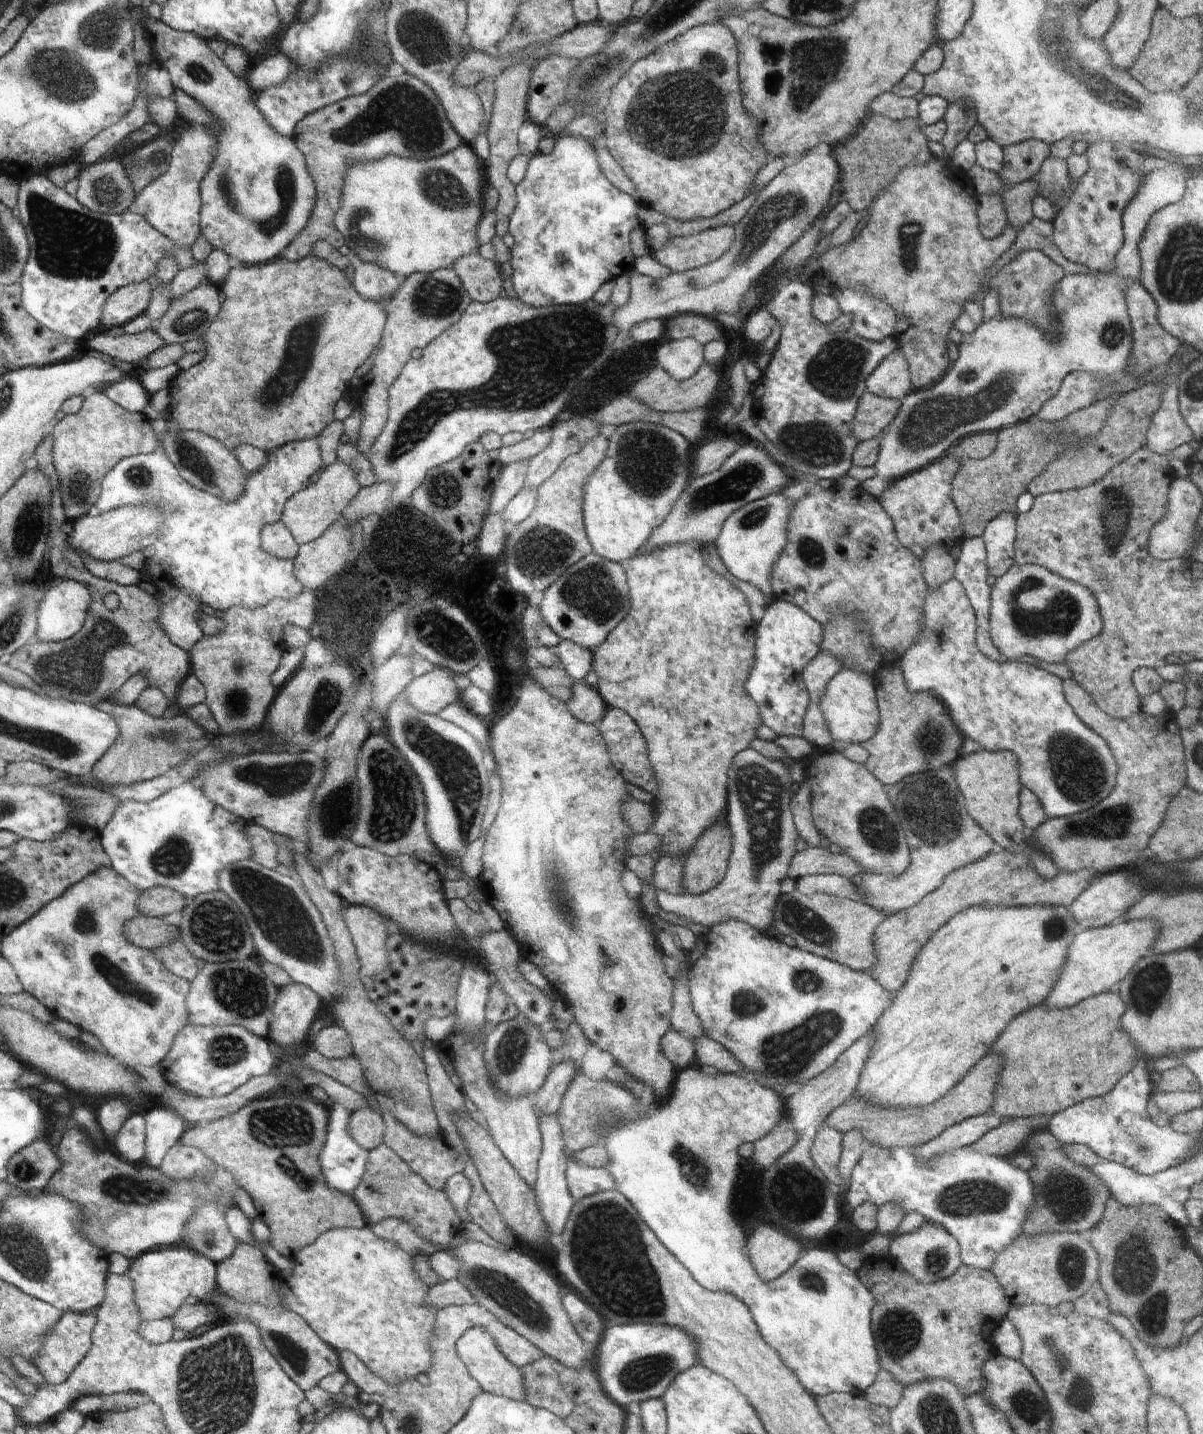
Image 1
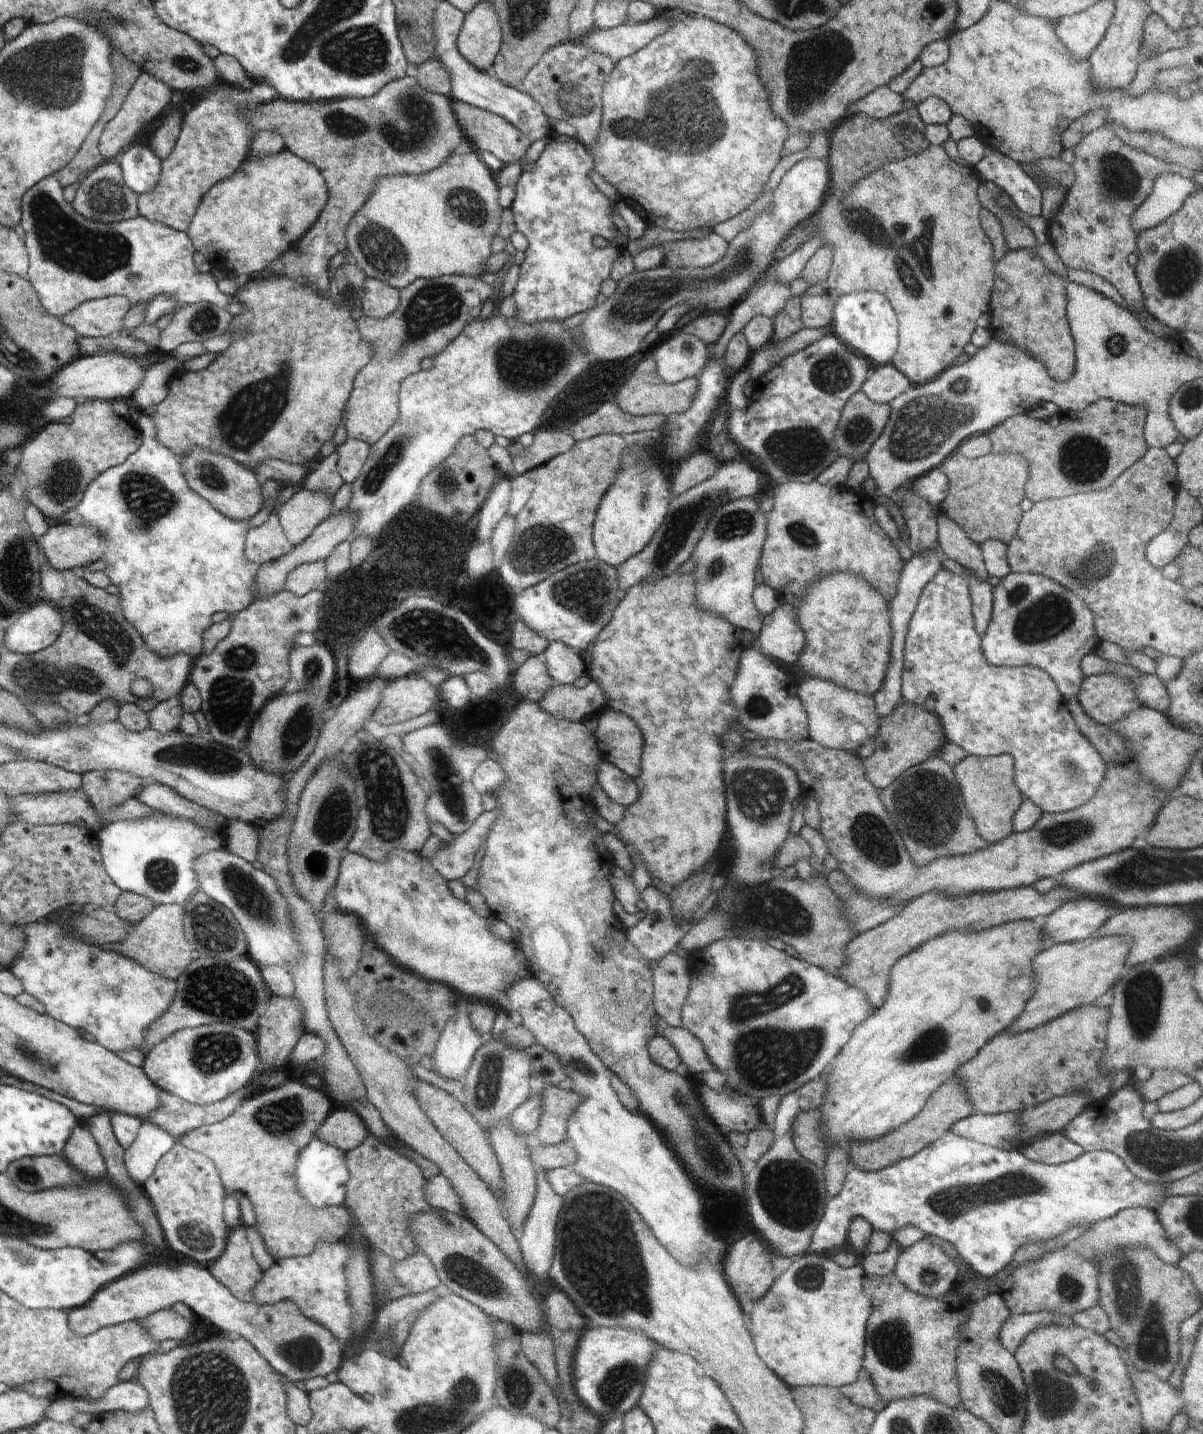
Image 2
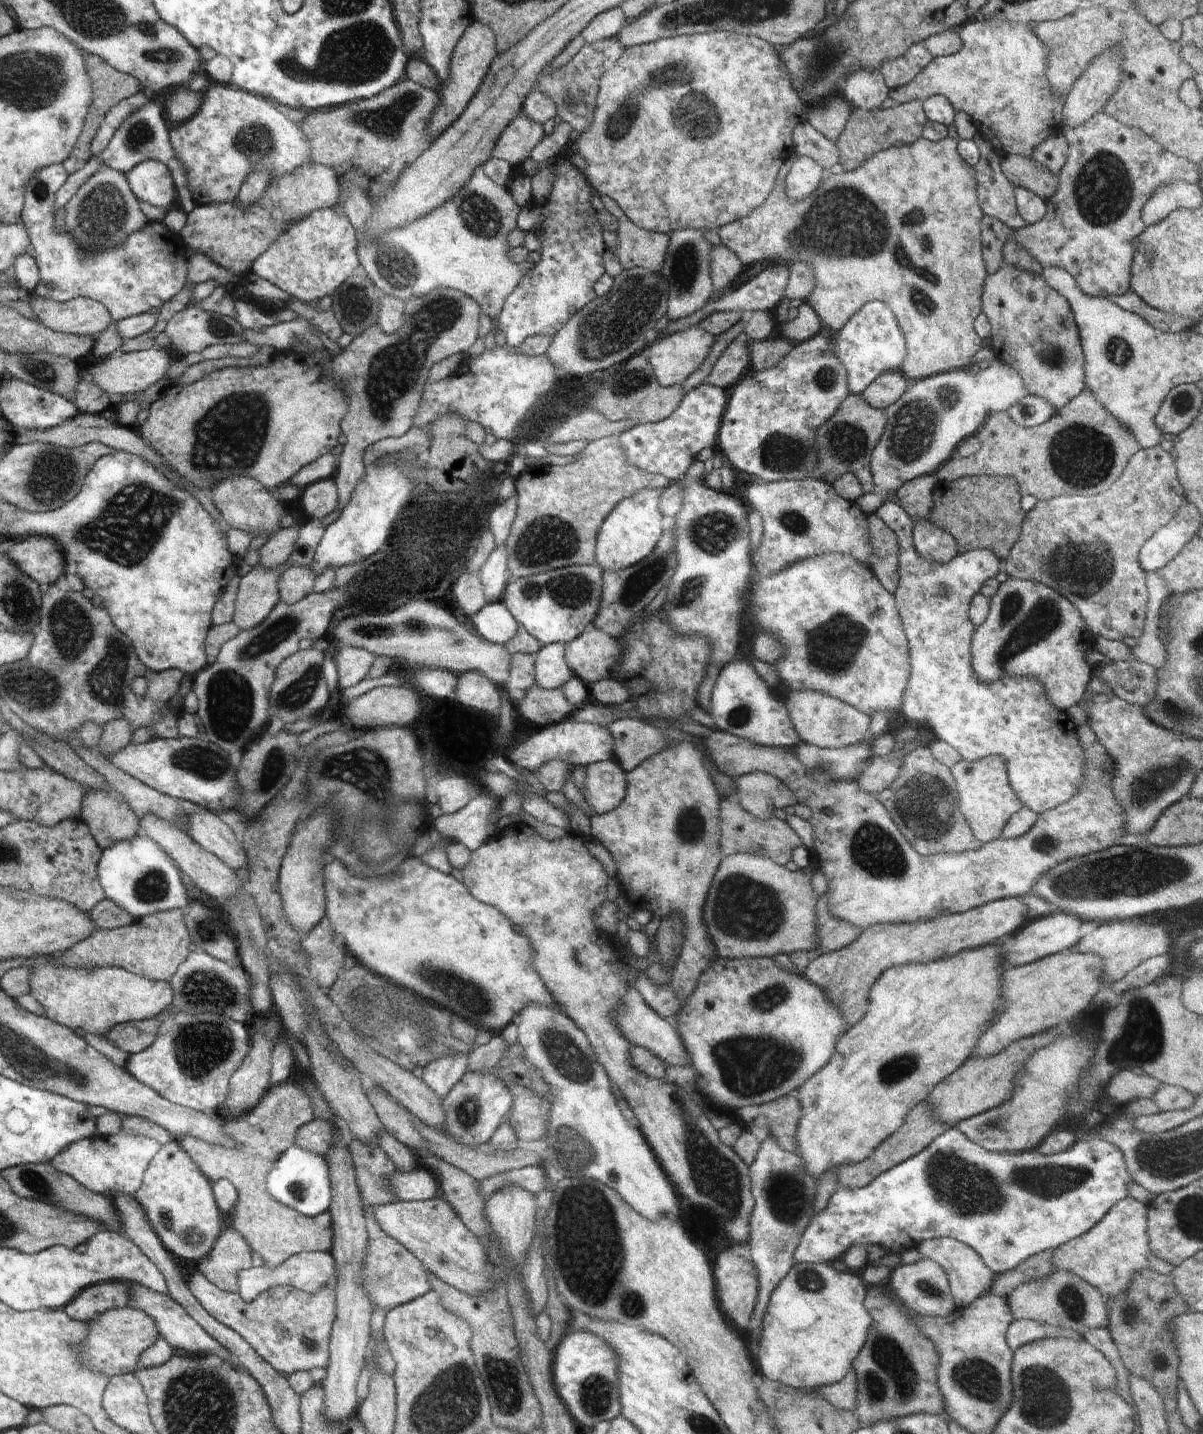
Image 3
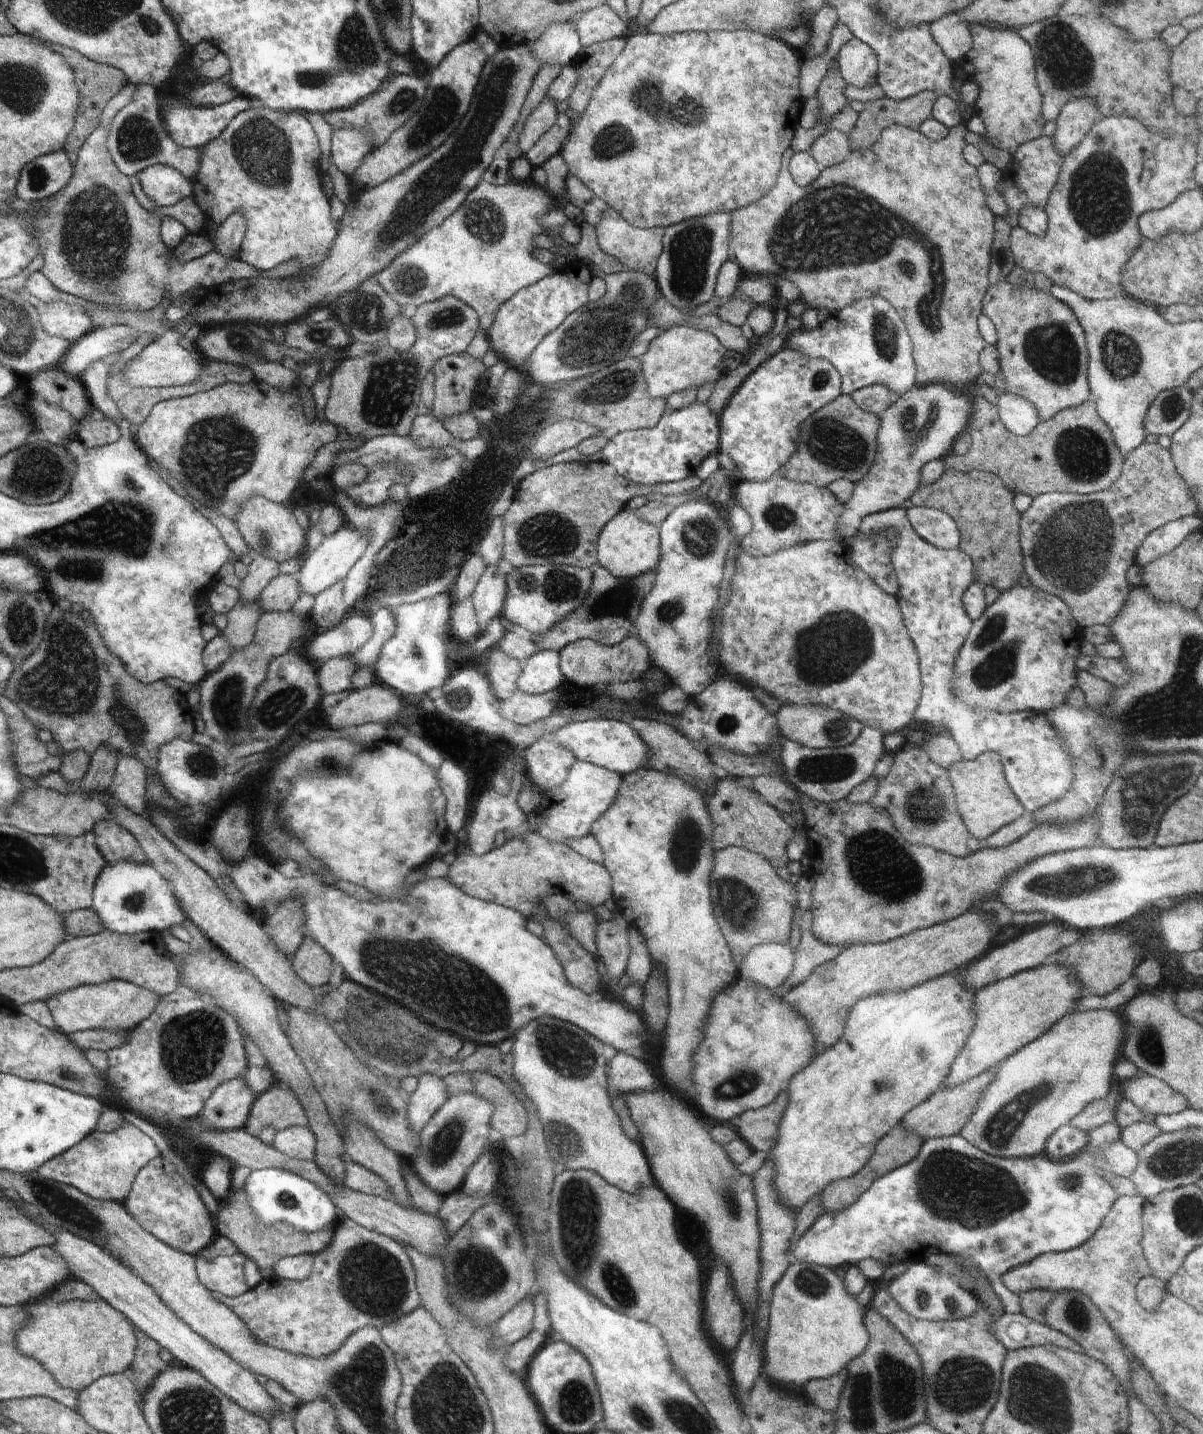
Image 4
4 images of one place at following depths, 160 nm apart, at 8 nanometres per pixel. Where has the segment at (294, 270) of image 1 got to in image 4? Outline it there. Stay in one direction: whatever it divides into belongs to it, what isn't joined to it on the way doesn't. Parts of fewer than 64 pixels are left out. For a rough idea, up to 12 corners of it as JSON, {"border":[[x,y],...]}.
{"border":[[253,378],[156,403],[134,442],[232,522],[337,426]]}

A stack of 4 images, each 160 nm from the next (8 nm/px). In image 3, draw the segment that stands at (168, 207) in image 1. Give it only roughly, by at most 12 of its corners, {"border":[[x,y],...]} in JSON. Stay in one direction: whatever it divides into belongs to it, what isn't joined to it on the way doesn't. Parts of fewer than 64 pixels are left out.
{"border":[[214,82],[169,130],[196,205],[312,163],[271,101]]}

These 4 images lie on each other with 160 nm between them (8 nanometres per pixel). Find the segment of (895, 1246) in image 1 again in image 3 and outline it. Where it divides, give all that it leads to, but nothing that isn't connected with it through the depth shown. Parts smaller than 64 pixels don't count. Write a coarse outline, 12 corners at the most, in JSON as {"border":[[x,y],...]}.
{"border":[[931,1258],[898,1264],[887,1284],[916,1315],[956,1309],[946,1271]]}

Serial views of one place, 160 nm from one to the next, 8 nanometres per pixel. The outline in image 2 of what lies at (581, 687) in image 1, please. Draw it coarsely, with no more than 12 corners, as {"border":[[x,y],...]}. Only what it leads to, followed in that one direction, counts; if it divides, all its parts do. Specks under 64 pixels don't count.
{"border":[[600,685],[555,686],[539,703],[578,722],[607,710]]}

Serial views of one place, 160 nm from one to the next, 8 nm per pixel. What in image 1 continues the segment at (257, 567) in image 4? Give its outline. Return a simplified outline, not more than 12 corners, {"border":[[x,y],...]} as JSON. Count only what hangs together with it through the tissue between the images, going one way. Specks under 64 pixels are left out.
{"border":[[335,461],[298,491],[281,521],[301,545],[316,540],[361,489]]}

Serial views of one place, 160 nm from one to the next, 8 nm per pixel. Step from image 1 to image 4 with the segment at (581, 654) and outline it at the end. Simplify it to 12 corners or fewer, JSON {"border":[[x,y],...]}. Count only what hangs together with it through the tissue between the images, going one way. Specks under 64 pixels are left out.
{"border":[[541,649],[523,664],[518,689],[541,695],[562,688],[558,651]]}

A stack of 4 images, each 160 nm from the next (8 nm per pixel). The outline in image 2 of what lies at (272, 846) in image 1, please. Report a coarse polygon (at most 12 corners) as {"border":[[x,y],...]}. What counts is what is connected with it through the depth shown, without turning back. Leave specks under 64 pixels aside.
{"border":[[229,819],[226,850],[249,863],[258,860],[252,824]]}

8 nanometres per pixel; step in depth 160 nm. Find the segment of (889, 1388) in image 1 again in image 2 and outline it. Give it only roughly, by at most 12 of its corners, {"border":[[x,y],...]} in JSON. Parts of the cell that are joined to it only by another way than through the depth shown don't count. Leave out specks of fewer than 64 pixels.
{"border":[[871,1374],[838,1388],[854,1404],[880,1412],[887,1402]]}

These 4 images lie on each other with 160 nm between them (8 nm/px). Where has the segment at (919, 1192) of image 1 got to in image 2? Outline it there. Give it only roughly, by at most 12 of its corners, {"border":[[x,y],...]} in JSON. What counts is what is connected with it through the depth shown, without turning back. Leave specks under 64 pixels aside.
{"border":[[948,1132],[852,1166],[806,1254],[912,1224],[989,1279],[1168,1185],[1108,1151],[1045,1165]]}

